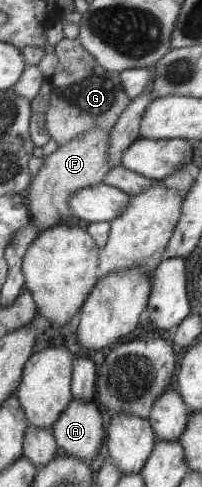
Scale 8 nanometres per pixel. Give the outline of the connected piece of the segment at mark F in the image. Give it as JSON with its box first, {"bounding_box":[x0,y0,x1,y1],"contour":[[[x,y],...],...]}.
{"bounding_box":[24,128,109,233],"contour":[[[91,128],[78,133],[64,144],[58,145],[51,154],[42,158],[42,166],[30,180],[30,185],[24,192],[30,211],[31,225],[37,228],[37,233],[53,225],[72,225],[77,221],[69,209],[68,197],[81,188],[101,183],[109,171],[108,149],[109,130]]]}

